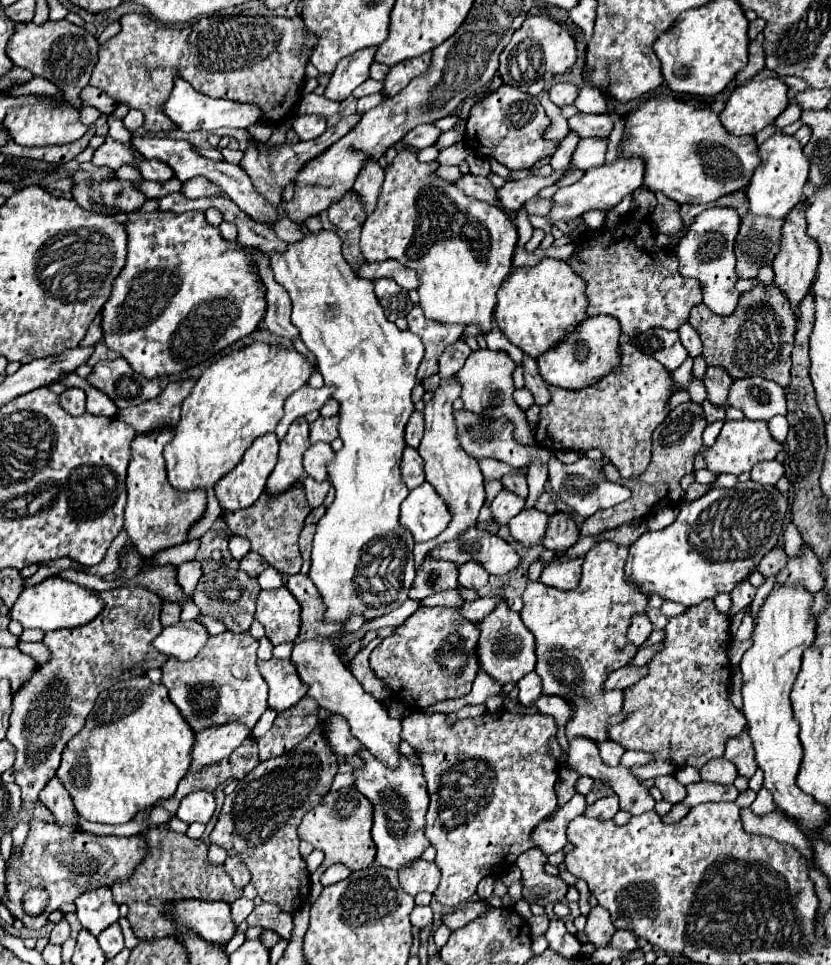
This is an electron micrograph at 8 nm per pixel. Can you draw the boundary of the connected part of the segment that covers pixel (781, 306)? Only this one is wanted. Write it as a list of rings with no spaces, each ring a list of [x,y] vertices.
[[[756,283],[754,291],[740,297],[736,313],[730,317],[720,317],[710,313],[706,305],[696,305],[688,323],[702,335],[706,365],[722,367],[732,379],[758,375],[782,387],[790,385],[790,351],[796,333],[796,317],[792,317],[792,309],[776,285],[764,287]]]

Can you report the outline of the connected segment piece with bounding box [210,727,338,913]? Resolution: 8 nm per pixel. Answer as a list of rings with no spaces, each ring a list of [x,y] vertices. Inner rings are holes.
[[[318,727],[298,747],[260,763],[240,779],[234,793],[226,797],[218,823],[210,833],[212,843],[244,859],[252,873],[252,885],[258,889],[262,901],[276,903],[288,913],[300,909],[310,891],[308,869],[298,851],[298,825],[330,791],[336,773],[338,757],[324,739],[324,729]]]

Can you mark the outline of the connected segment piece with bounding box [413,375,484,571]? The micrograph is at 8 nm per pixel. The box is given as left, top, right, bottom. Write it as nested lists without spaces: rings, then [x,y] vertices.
[[[452,375],[450,379],[440,381],[438,389],[434,391],[434,397],[426,403],[426,407],[422,411],[422,415],[424,415],[424,437],[422,437],[422,443],[418,447],[418,453],[424,459],[426,481],[436,489],[436,493],[442,495],[442,499],[452,509],[452,521],[450,521],[448,529],[438,537],[414,545],[413,555],[416,571],[422,565],[423,558],[430,549],[444,543],[444,541],[454,541],[460,533],[464,533],[464,529],[474,525],[476,519],[478,519],[476,513],[484,505],[484,477],[482,477],[480,465],[478,465],[476,459],[468,457],[464,453],[464,449],[460,449],[456,429],[454,429],[452,401],[458,399],[458,397],[460,397],[460,383]]]

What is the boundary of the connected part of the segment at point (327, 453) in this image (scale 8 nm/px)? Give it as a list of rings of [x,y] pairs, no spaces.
[[[312,443],[304,453],[304,471],[316,481],[324,481],[328,477],[326,463],[332,457],[334,457],[334,451],[328,443]]]

